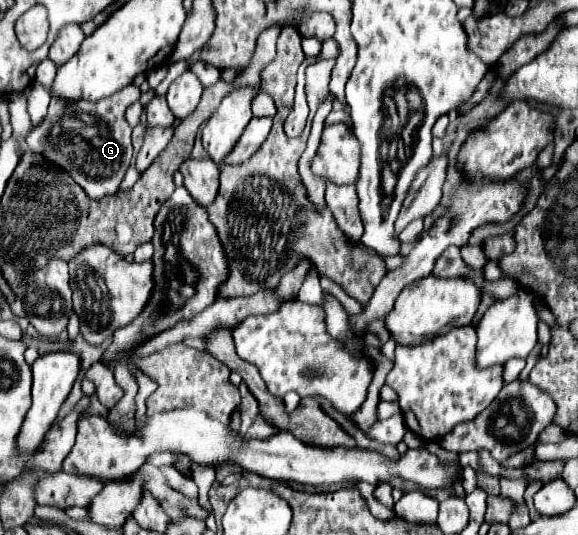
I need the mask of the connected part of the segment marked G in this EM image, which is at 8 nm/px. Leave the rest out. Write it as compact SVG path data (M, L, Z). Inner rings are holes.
M133 84L95 104L87 100L63 102L63 98L53 98L47 116L27 136L27 146L31 152L47 156L47 160L65 168L69 174L77 174L75 180L89 198L99 200L111 196L119 190L133 157L132 128L125 120L125 110L137 100L139 88Z

